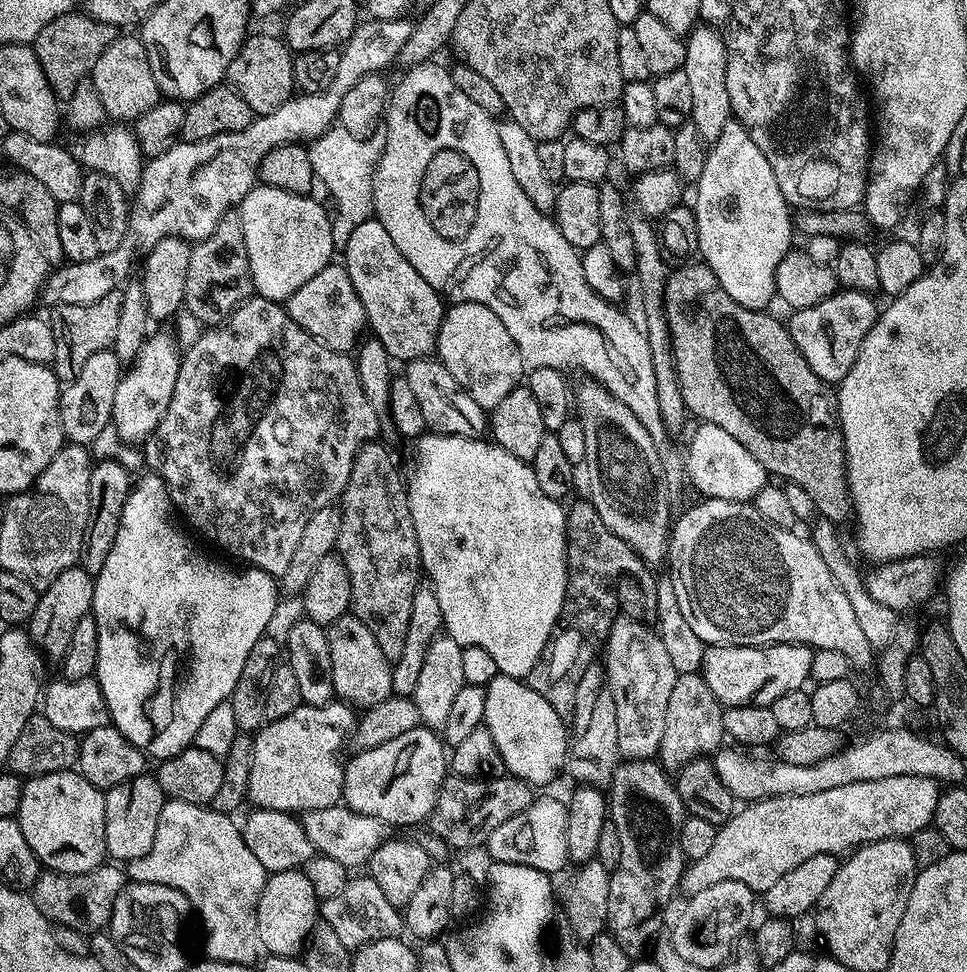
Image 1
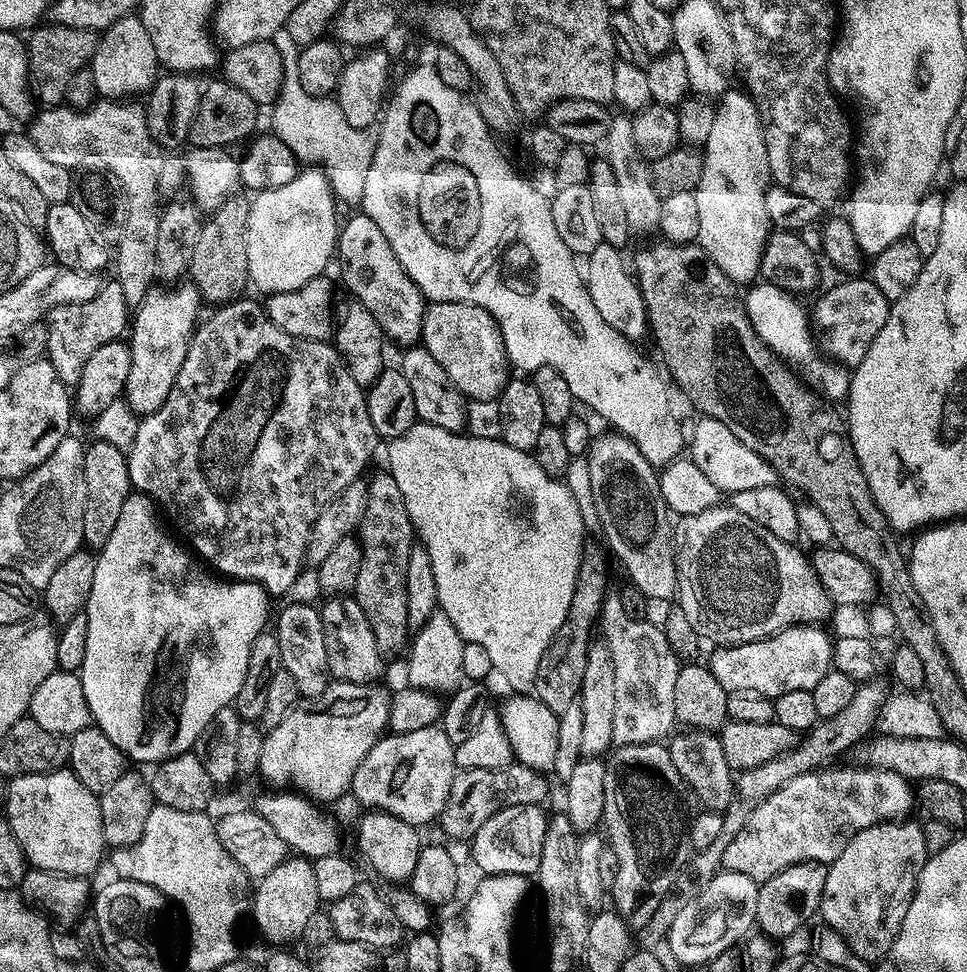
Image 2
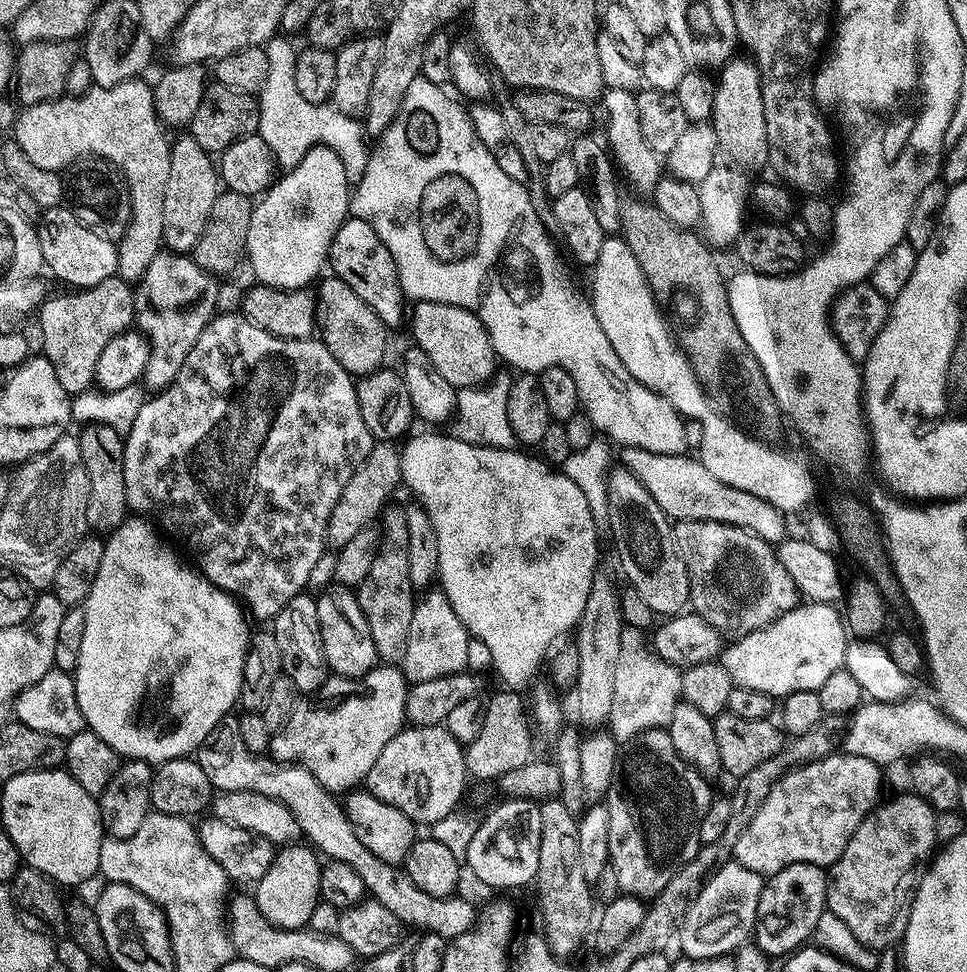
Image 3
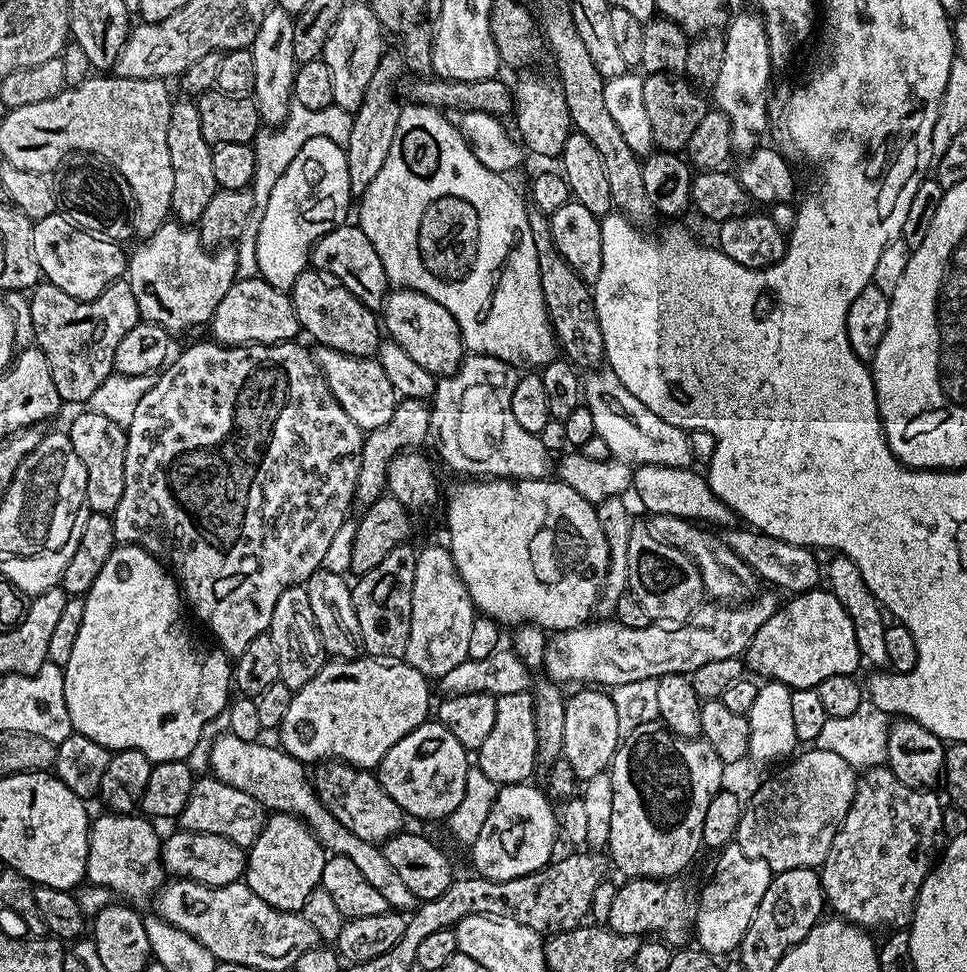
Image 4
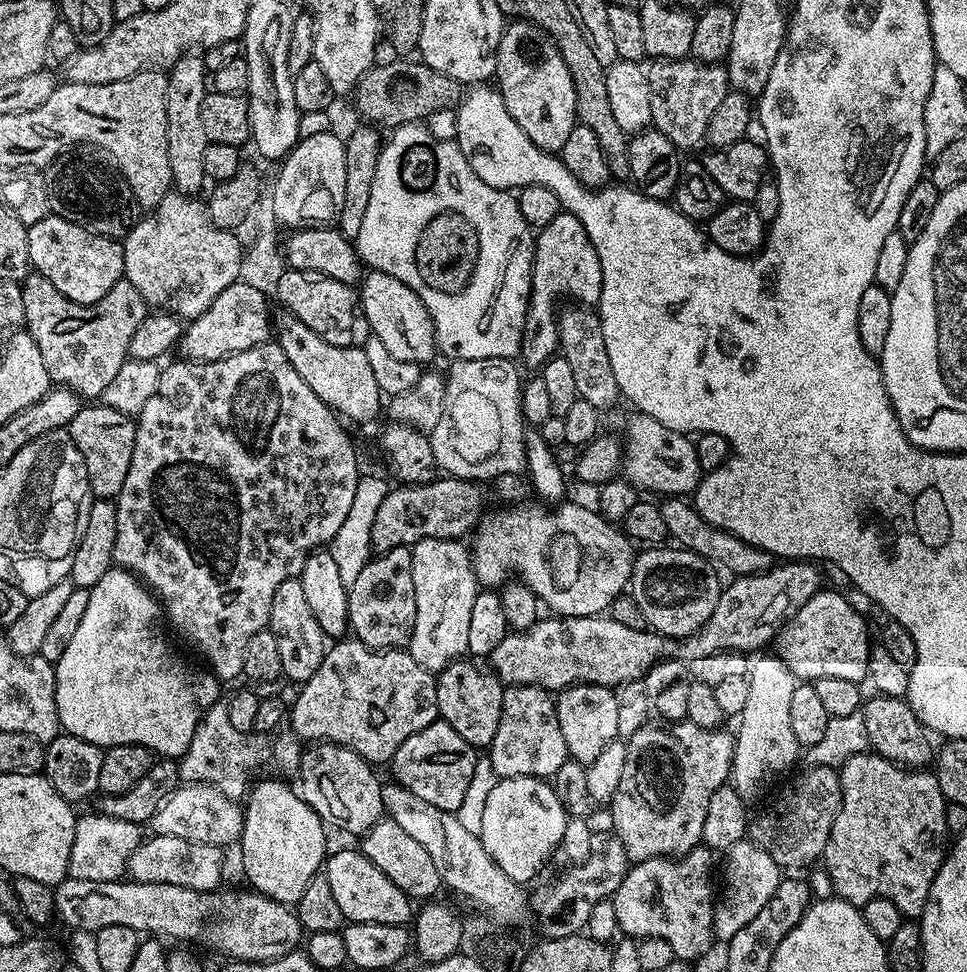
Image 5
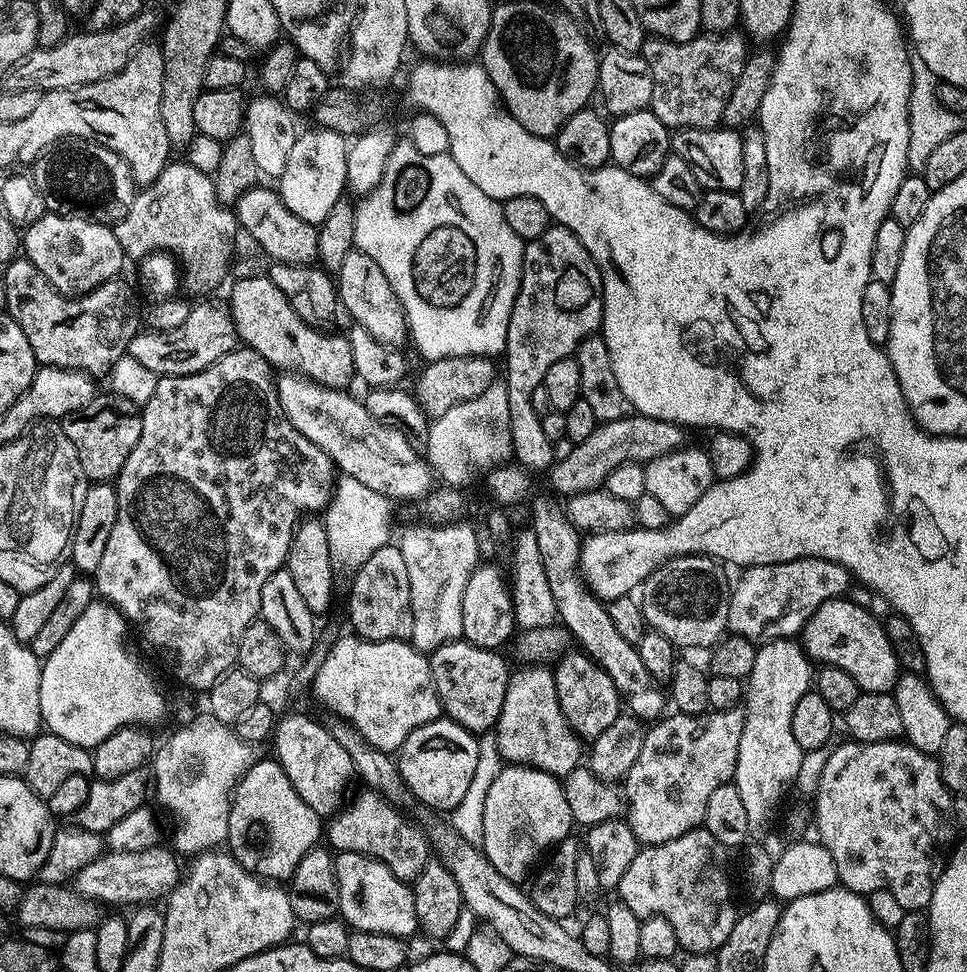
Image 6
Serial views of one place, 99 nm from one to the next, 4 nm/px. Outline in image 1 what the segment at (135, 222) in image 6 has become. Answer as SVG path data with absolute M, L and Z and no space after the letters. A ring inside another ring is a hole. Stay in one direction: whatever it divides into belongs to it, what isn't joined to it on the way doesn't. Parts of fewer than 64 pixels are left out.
M153 331L142 350L138 350L138 358L134 358L121 375L118 390L114 390L111 425L128 445L140 446L147 441L162 422L166 406L170 406L170 398L174 398L174 382L178 382L182 352L177 341L169 333L168 336L164 332Z

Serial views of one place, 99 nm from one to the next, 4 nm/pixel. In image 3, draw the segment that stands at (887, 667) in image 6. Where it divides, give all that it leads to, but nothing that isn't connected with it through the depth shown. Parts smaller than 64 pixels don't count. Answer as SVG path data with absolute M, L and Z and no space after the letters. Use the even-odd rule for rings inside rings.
M800 602L771 624L733 640L736 641L722 652L722 663L733 685L783 698L798 690L819 692L822 682L826 682L830 674L845 667L850 633L839 607Z

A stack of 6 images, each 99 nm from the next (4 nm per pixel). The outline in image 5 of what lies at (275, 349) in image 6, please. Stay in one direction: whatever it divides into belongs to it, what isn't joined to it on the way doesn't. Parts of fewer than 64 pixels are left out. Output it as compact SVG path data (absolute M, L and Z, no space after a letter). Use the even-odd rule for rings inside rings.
M284 310L281 313L281 316L275 317L274 320L278 336L280 332L278 343L286 358L290 358L290 366L298 370L302 382L306 382L306 386L310 386L310 390L314 390L314 394L318 394L318 398L326 402L326 406L345 421L357 420L358 423L364 424L367 420L374 419L379 412L381 414L382 393L363 347L334 346L318 334L314 334L314 330L306 326L306 322L294 318L291 312Z

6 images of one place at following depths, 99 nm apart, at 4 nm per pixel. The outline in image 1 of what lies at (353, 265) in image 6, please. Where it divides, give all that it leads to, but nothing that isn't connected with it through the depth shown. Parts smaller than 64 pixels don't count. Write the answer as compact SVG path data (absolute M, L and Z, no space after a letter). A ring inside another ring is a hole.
M478 302L453 303L445 311L436 335L435 355L454 374L454 382L485 410L498 406L526 376L524 359L510 338L510 330L502 326L502 318L494 310Z

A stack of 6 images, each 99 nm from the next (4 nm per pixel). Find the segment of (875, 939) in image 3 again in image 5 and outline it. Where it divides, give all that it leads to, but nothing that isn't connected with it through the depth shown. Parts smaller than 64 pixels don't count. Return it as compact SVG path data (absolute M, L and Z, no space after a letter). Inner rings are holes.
M869 750L860 752L856 756L851 756L846 763L839 765L840 785L842 786L842 802L838 814L834 818L834 826L830 830L830 838L826 842L826 850L822 857L822 868L828 872L830 882L833 883L834 893L839 899L844 900L847 904L865 906L871 900L876 900L881 896L884 900L889 900L898 911L901 917L918 918L924 913L926 902L930 898L930 886L942 866L946 849L950 844L950 833L946 826L946 801L942 790L938 786L938 778L935 771L932 770L909 770L901 765L892 763L891 760Z

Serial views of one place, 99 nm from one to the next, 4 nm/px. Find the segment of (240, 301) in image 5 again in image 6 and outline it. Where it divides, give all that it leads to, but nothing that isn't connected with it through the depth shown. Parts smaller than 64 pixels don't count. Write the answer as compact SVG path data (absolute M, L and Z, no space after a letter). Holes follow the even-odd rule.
M204 302L192 304L186 322L182 322L182 326L178 326L174 330L141 330L137 332L136 337L130 342L127 355L137 359L147 369L152 370L156 376L162 377L185 376L186 374L201 372L209 368L214 362L221 360L226 354L235 352L238 347L238 335L235 323L232 321L231 311L225 305L223 308L220 304L200 303Z

